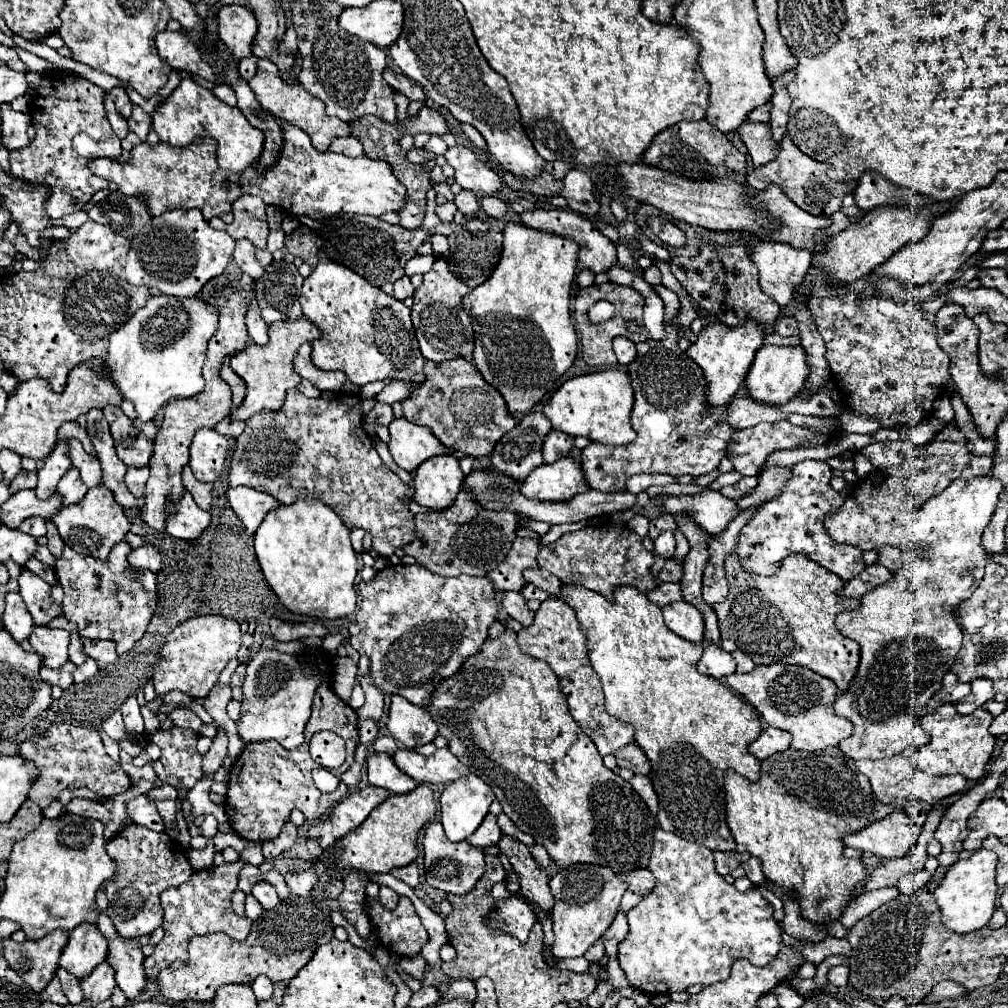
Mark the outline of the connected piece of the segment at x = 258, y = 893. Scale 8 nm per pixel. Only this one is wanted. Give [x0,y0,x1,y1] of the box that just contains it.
[251,882,279,908]

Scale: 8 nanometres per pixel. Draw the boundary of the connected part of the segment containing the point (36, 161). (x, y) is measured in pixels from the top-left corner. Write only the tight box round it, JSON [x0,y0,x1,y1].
[11,72,121,218]

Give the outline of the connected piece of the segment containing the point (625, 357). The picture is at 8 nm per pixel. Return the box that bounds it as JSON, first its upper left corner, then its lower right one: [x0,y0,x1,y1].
[613,338,637,366]

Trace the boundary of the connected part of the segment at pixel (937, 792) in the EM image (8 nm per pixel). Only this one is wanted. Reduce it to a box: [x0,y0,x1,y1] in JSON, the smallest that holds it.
[857,750,967,804]

